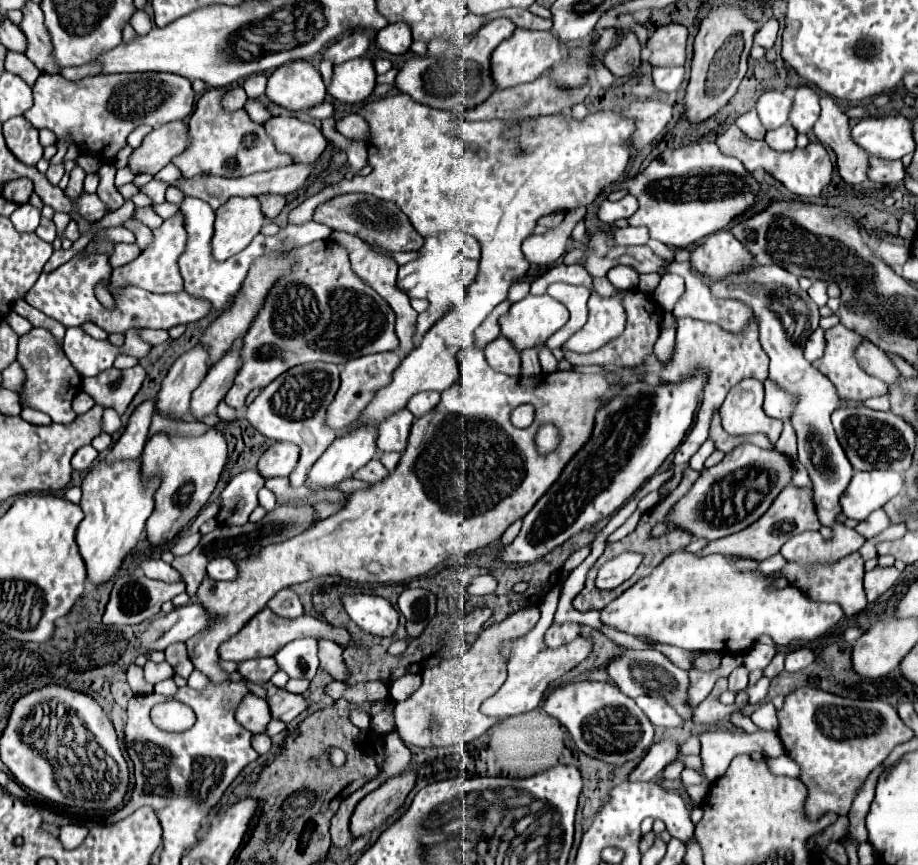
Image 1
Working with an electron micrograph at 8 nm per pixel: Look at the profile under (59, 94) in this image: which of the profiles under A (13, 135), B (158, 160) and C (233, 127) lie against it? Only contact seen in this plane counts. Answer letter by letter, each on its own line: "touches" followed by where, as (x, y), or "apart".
A: touches (30, 122)
B: touches (169, 122)
C: touches (191, 111)

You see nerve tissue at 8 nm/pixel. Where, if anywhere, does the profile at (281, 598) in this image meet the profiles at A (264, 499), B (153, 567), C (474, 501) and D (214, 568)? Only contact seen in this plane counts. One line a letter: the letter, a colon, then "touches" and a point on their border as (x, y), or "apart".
A: apart
B: apart
C: touches (275, 594)
D: apart

